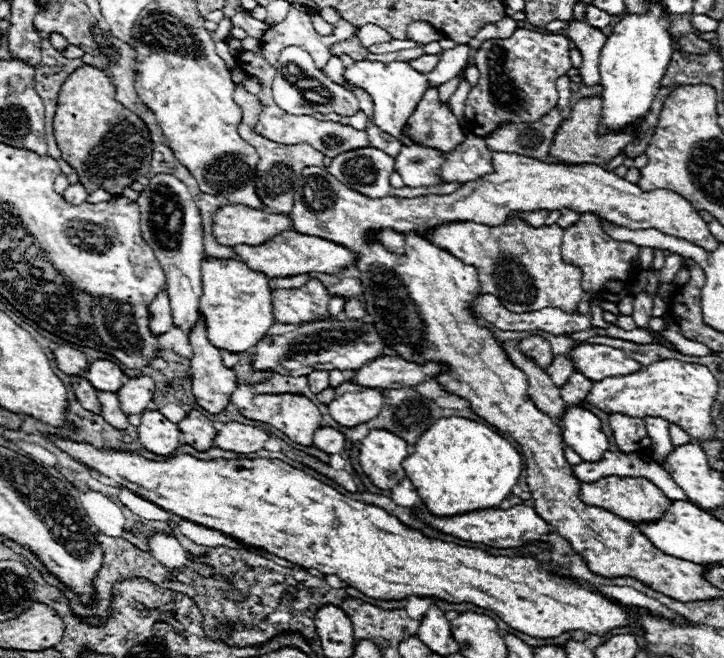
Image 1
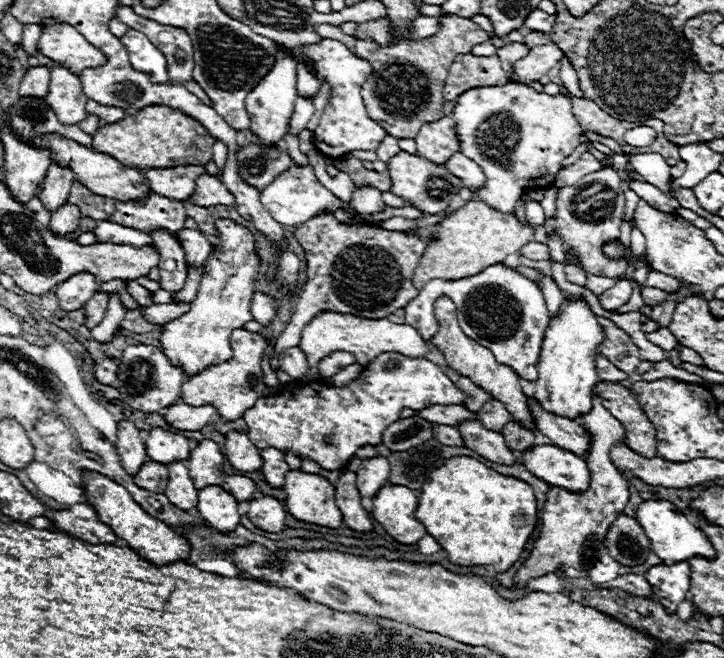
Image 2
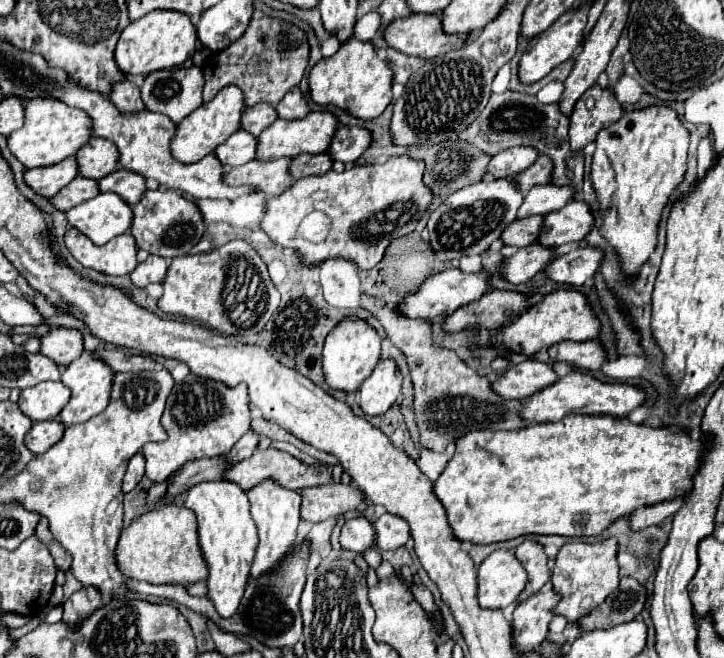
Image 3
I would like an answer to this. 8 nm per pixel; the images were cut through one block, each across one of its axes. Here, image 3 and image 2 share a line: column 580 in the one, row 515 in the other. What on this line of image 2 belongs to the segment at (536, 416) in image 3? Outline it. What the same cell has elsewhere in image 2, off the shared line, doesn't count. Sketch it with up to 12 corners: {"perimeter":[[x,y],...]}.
{"perimeter":[[382,486],[372,516],[400,544],[416,544],[424,526],[418,496],[406,486]]}

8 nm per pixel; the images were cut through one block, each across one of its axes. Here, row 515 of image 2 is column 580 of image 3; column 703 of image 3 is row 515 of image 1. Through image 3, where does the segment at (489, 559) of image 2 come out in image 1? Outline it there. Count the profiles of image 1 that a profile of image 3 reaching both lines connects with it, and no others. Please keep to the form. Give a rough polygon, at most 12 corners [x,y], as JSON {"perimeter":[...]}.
{"perimeter":[[434,422],[402,462],[434,516],[498,508],[522,456],[486,424]]}

